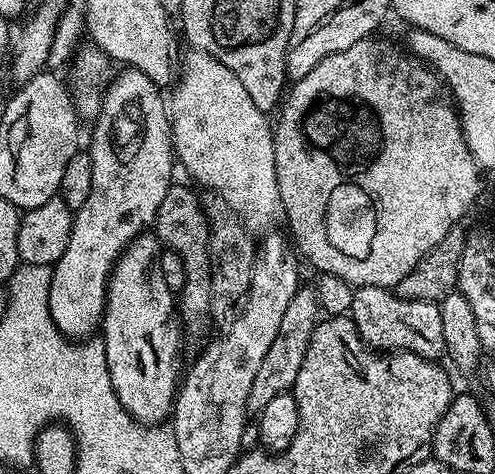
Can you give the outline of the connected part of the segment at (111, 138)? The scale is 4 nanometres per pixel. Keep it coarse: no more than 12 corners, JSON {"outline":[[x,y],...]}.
{"outline":[[111,80],[91,130],[93,188],[51,271],[66,338],[100,329],[124,248],[177,170],[165,94]]}

